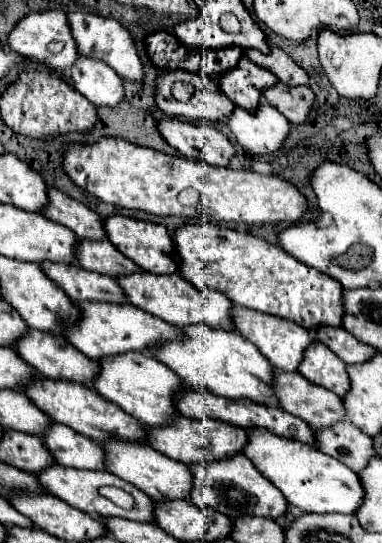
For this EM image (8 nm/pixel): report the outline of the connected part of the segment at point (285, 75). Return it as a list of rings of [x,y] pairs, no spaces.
[[[268,43],[270,47],[270,53],[260,53],[260,51],[254,51],[254,49],[244,49],[246,57],[256,63],[258,67],[262,69],[268,69],[270,73],[274,73],[282,83],[286,85],[306,85],[308,83],[308,75],[304,69],[300,69],[292,59],[290,55],[286,55],[280,47]]]

